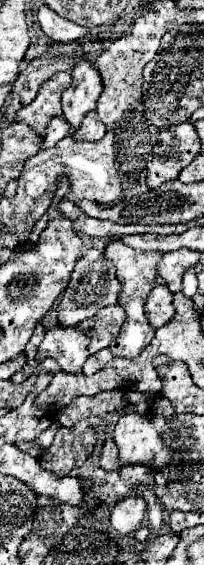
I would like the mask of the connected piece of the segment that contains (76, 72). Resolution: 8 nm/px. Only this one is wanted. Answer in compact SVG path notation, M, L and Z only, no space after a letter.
M87 59L79 61L73 67L71 77L73 81L63 91L63 97L61 97L63 117L73 127L79 127L79 123L83 121L83 115L95 109L97 99L103 93L103 79L101 79L101 73Z

